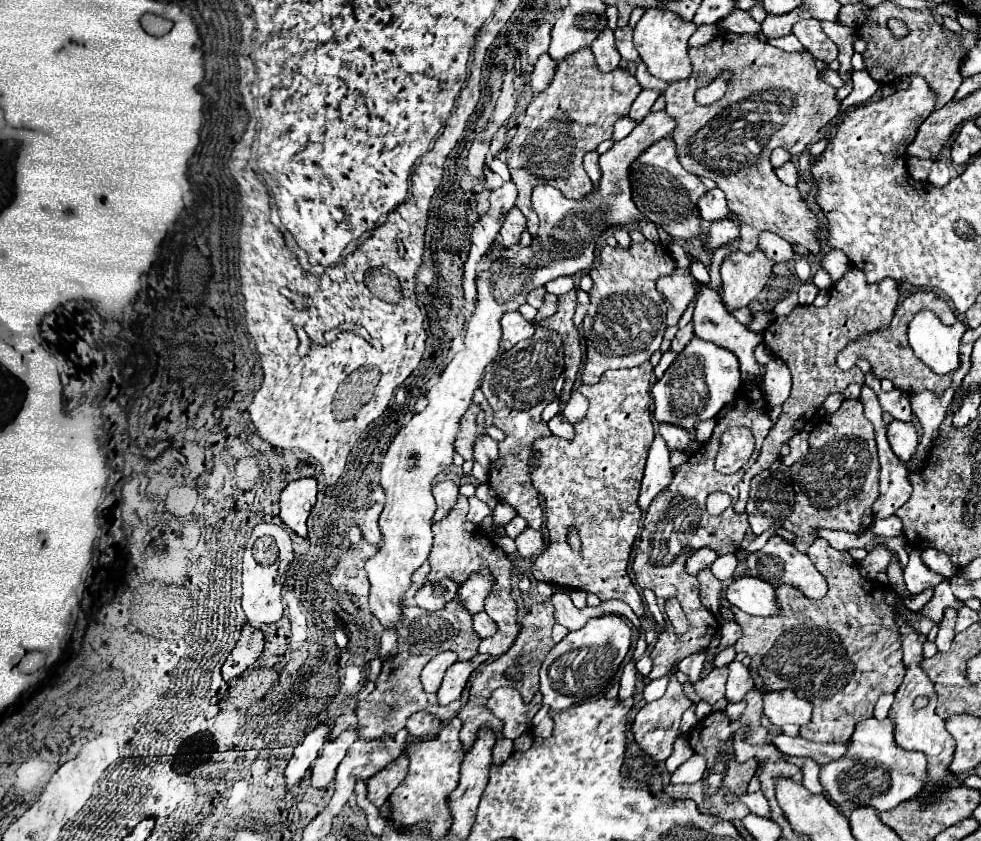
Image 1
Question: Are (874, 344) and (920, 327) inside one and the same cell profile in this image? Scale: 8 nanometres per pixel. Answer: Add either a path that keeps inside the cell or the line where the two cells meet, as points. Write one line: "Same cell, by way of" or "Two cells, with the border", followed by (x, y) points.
Two cells, with the border (929, 367), (925, 366), (916, 357), (908, 341), (908, 329), (913, 318), (920, 311), (926, 309), (933, 311), (945, 324), (954, 324), (959, 318)

